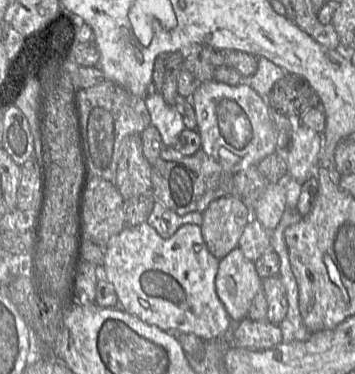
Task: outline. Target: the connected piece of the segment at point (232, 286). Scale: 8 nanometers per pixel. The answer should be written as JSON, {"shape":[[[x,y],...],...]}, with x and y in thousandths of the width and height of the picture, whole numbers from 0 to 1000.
{"shape":[[[665,663],[617,698],[606,770],[654,861],[676,861],[696,850],[715,794],[738,775],[738,746],[718,719],[715,698],[696,693],[682,668]]]}

